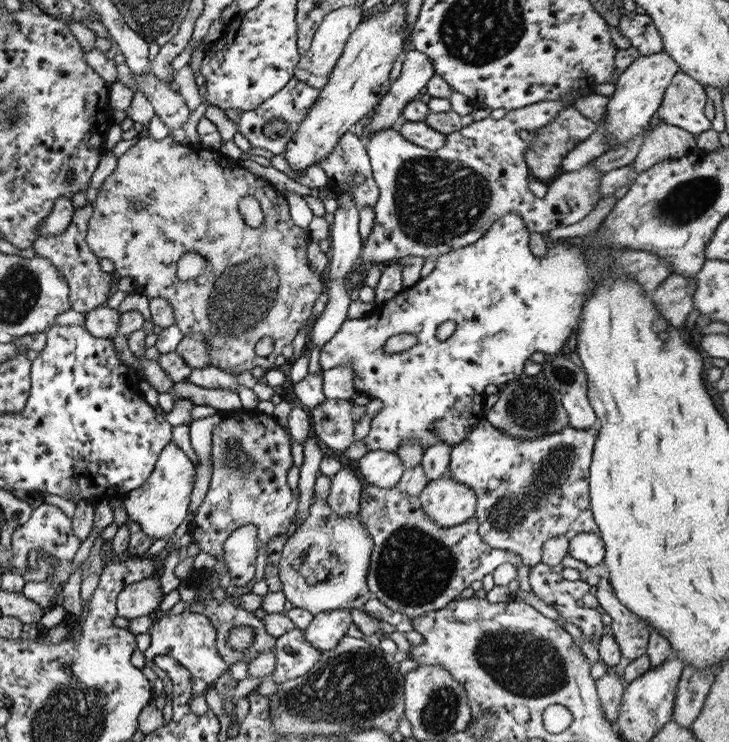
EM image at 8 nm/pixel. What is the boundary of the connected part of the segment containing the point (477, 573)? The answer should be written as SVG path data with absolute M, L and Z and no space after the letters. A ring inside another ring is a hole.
M363 485L359 516L364 530L372 538L372 554L367 576L367 585L374 598L378 598L388 608L406 614L410 619L433 610L444 608L459 596L472 582L483 580L496 567L510 562L515 567L522 562L521 556L510 550L491 548L478 534L478 521L472 517L458 526L440 528L424 512L418 495L402 492L398 487L380 488L376 485Z

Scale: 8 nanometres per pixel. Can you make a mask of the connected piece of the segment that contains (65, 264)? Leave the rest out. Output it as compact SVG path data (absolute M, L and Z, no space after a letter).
M93 204L77 208L73 212L70 224L62 234L50 235L49 238L37 237L33 242L36 257L47 258L54 266L57 266L57 270L64 275L65 281L68 281L71 309L82 313L106 305L108 298L114 292L111 273L102 271L100 258L89 249L86 240L87 222L90 220L93 209Z

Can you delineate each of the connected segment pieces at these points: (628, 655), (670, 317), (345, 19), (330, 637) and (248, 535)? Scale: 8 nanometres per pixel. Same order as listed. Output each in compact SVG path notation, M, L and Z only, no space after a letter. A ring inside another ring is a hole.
M600 578L596 588L595 597L599 600L602 613L611 624L611 635L622 651L623 662L627 663L642 656L647 652L652 631L650 623L617 600L609 578Z
M671 274L652 291L651 299L670 326L685 327L686 316L695 309L693 293L696 289L696 277Z
M362 5L346 6L328 13L316 29L310 49L306 52L306 55L299 56L299 62L293 77L304 83L307 82L310 86L320 91L327 83L329 75L332 75L332 71L334 71L334 67L336 67L338 59L340 59L340 55L344 51L348 37L355 31L355 28L364 18L366 17L363 15Z
M341 608L313 615L310 626L304 629L305 639L322 652L332 650L353 623L350 612Z
M245 525L224 542L223 557L234 584L242 586L253 578L259 556L257 528Z

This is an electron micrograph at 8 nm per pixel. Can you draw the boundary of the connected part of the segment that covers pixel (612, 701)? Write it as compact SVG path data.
M607 672L595 682L604 716L608 722L615 726L618 715L620 714L621 698L626 684L616 672Z

